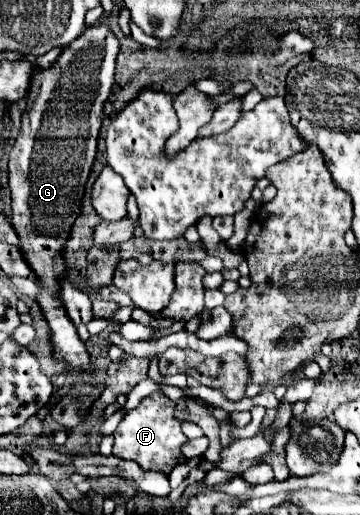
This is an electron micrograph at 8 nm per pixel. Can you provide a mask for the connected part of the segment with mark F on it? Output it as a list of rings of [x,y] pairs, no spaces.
[[[154,392],[140,400],[140,404],[130,410],[124,420],[114,430],[114,456],[122,460],[134,460],[144,470],[164,470],[170,472],[174,460],[182,454],[180,446],[186,442],[186,436],[180,430],[180,422],[174,418],[174,402],[162,392]]]

